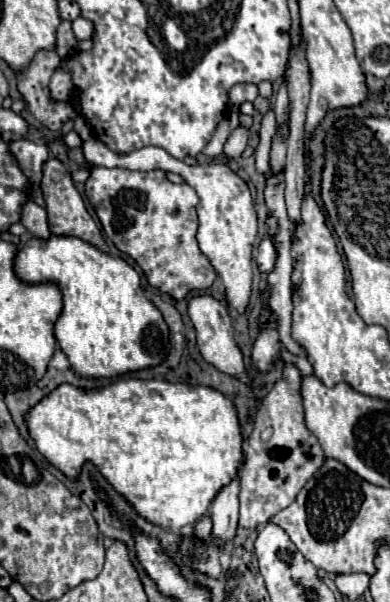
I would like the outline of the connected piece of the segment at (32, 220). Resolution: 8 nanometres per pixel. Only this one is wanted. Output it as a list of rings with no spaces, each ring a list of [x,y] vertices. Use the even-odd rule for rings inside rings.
[[[27,198],[27,202],[21,208],[21,222],[31,236],[37,236],[37,238],[51,236],[47,226],[47,212],[41,206],[37,206],[31,198]]]

